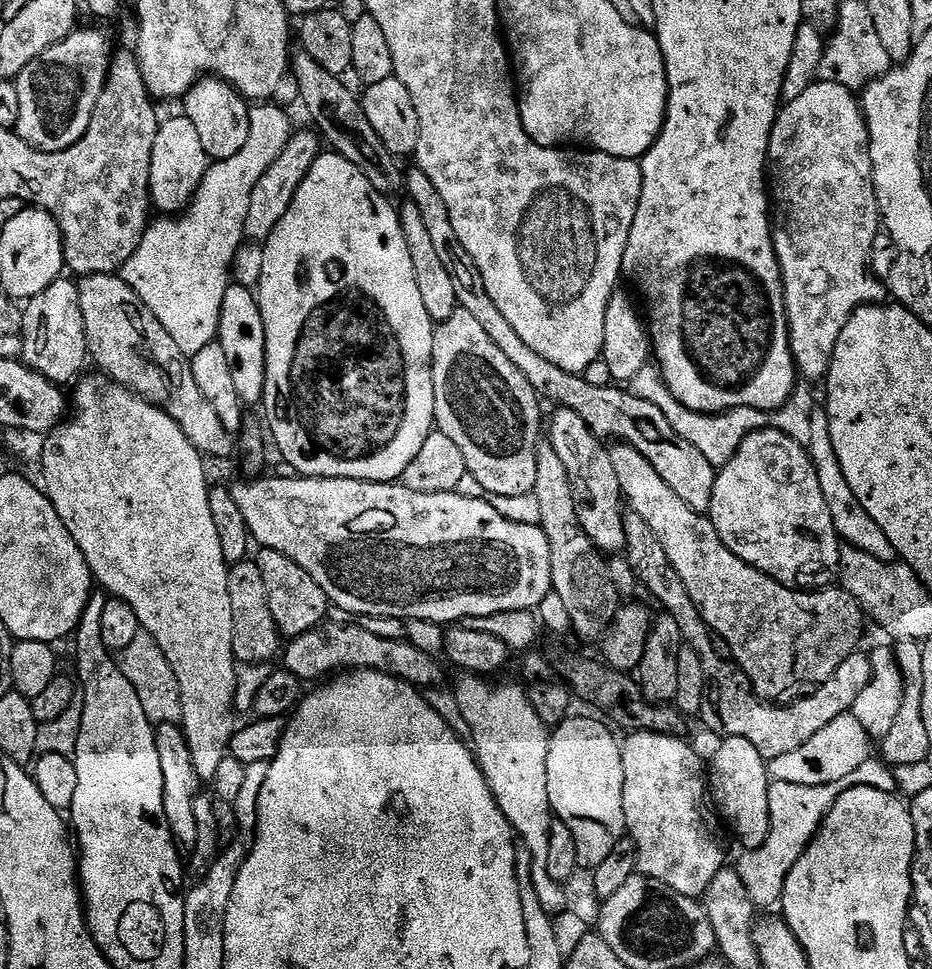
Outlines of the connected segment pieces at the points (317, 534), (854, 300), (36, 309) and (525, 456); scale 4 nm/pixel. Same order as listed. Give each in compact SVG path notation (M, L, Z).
M306 476L291 480L290 478L268 478L268 480L260 480L264 478L252 478L249 484L231 485L232 497L234 502L238 502L238 507L242 509L242 515L246 517L246 526L250 530L253 541L260 548L269 548L270 550L278 550L278 554L286 554L286 558L290 558L290 562L298 562L298 566L302 566L302 570L306 570L306 574L310 574L310 578L314 578L314 582L318 582L318 586L322 586L322 590L328 595L329 601L333 605L336 604L344 612L349 612L349 617L364 618L360 616L381 616L384 620L413 620L419 622L429 620L441 626L452 626L457 622L463 622L473 616L474 618L482 618L490 614L498 614L499 612L509 612L510 610L536 610L539 609L542 598L546 598L546 594L552 592L552 567L550 566L550 542L546 538L546 534L540 528L539 524L519 524L518 522L510 522L506 518L502 518L502 514L498 514L498 510L494 510L494 506L490 506L487 498L470 498L464 496L460 491L443 492L442 494L418 494L414 490L410 490L403 482L389 482L386 484L375 484L373 480L347 480L346 478L322 478L321 476Z
M817 79L806 91L794 98L794 102L784 104L776 113L776 121L770 134L768 147L768 167L766 179L770 185L770 212L774 217L774 231L772 241L776 244L776 257L780 263L780 273L784 279L784 305L788 311L788 333L792 357L796 363L797 373L808 380L823 381L828 375L828 367L834 358L834 346L838 346L838 334L842 334L842 326L846 326L849 318L867 304L882 304L889 299L890 292L885 281L872 273L872 251L876 248L876 235L881 235L882 221L880 207L876 197L876 187L872 177L872 163L870 162L870 134L868 121L864 119L864 110L857 93L846 86L838 86L838 82L826 82Z
M67 278L56 280L50 286L46 286L42 294L27 301L22 311L23 363L45 376L50 382L61 386L68 386L68 383L71 385L85 371L84 363L88 364L90 360L77 281Z
M457 307L450 318L439 321L432 337L435 427L446 434L446 438L451 438L458 450L462 450L468 476L476 480L485 493L499 496L527 496L535 493L538 478L536 447L542 442L542 401L536 395L534 386L522 378L518 366L514 366L514 362L510 362L510 358L506 358L498 346L494 346L490 334L486 334L482 325L471 314L466 314L462 307Z

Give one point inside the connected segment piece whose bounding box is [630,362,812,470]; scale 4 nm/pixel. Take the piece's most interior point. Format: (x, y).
(718, 436)

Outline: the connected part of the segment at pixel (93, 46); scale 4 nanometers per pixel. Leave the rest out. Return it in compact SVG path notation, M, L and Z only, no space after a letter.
M83 28L34 58L14 81L19 99L15 135L41 152L61 152L74 146L86 134L90 118L94 118L94 106L104 93L114 59L112 40L96 28Z

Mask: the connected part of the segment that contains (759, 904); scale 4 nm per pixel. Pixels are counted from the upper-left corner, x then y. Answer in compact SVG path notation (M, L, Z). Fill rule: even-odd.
M880 758L862 762L862 766L854 770L854 774L826 786L794 786L794 782L778 782L777 780L769 783L770 830L772 832L762 846L747 849L743 853L744 857L738 862L735 861L734 864L737 874L742 878L742 886L746 886L746 894L750 894L757 909L780 908L786 878L790 870L794 870L794 862L802 858L802 854L808 848L808 843L816 837L817 830L828 817L828 811L834 806L834 802L842 798L847 788L859 788L862 784L883 792L895 793L897 791L893 769Z

